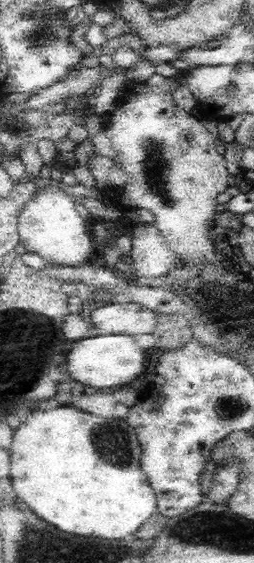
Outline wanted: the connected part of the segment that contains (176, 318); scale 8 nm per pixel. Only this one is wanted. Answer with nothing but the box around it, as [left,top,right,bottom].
[152,313,193,351]

